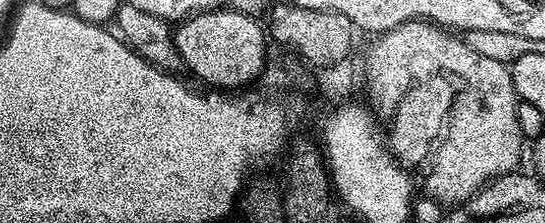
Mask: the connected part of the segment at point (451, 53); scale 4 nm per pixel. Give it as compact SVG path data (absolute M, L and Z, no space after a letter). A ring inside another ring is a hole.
M420 19L399 24L374 41L365 59L365 79L374 101L372 104L380 116L393 118L393 134L390 132L387 137L390 149L402 164L419 165L425 187L433 198L446 205L464 204L482 186L520 166L525 138L519 127L517 93L504 62L479 54L466 44L464 38ZM425 87L431 91L427 97L434 113L447 115L442 133L435 133L433 120L425 123Z

